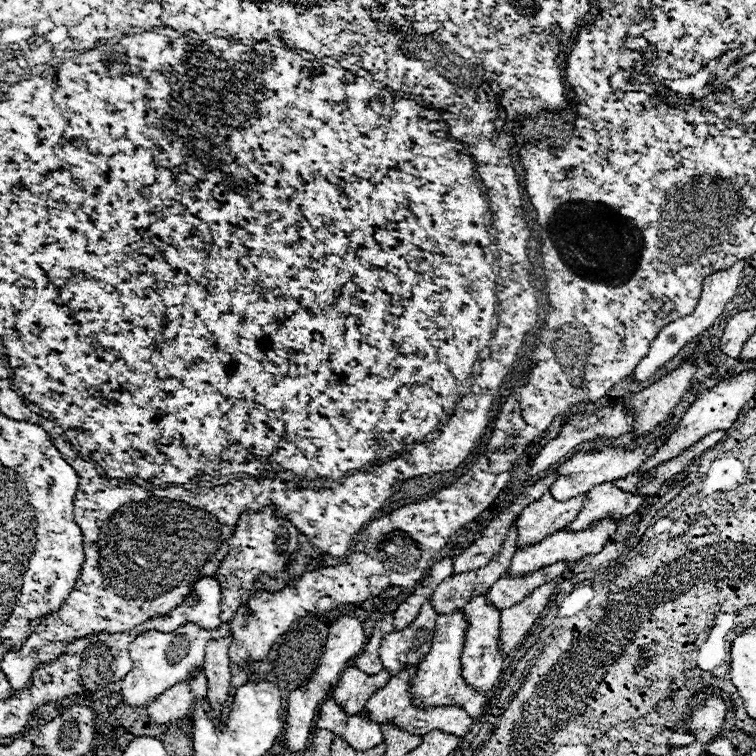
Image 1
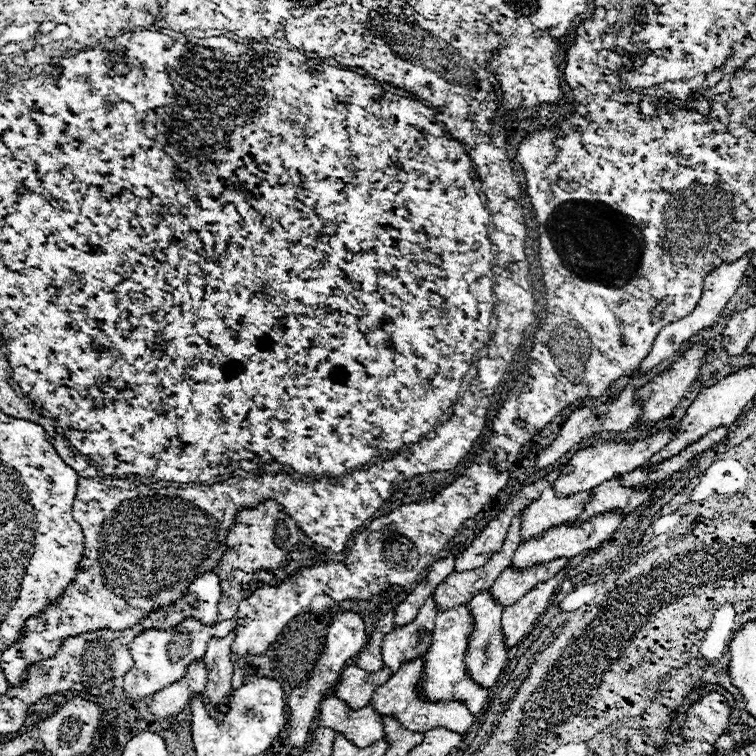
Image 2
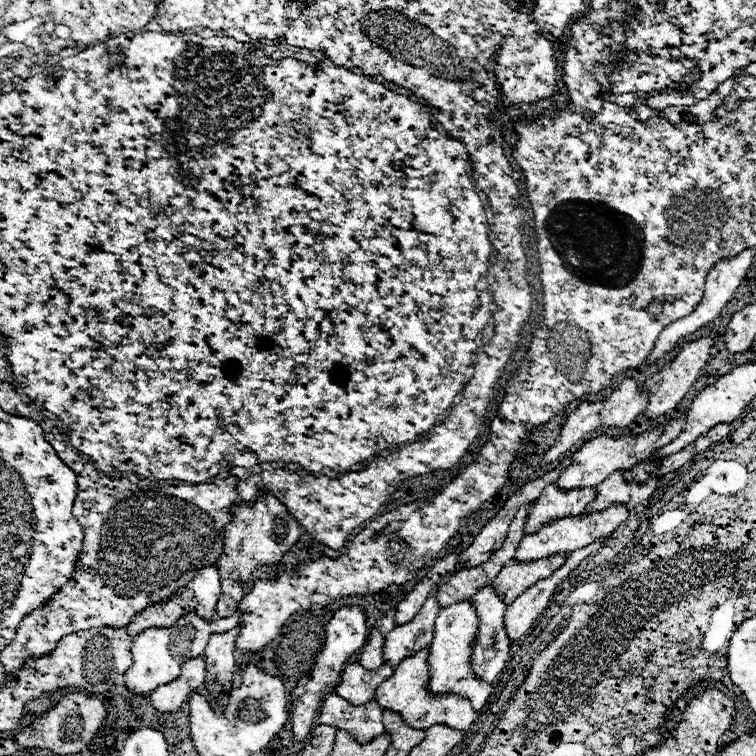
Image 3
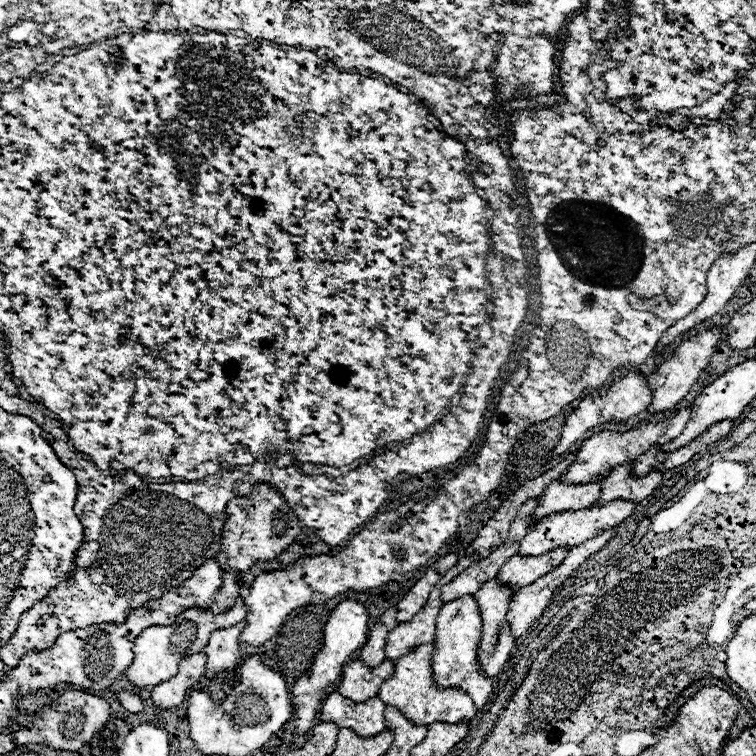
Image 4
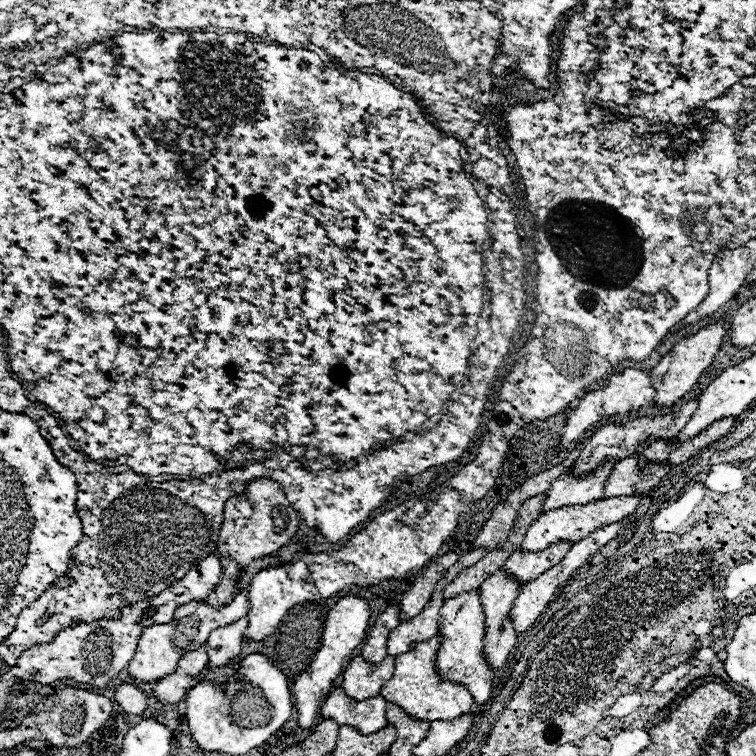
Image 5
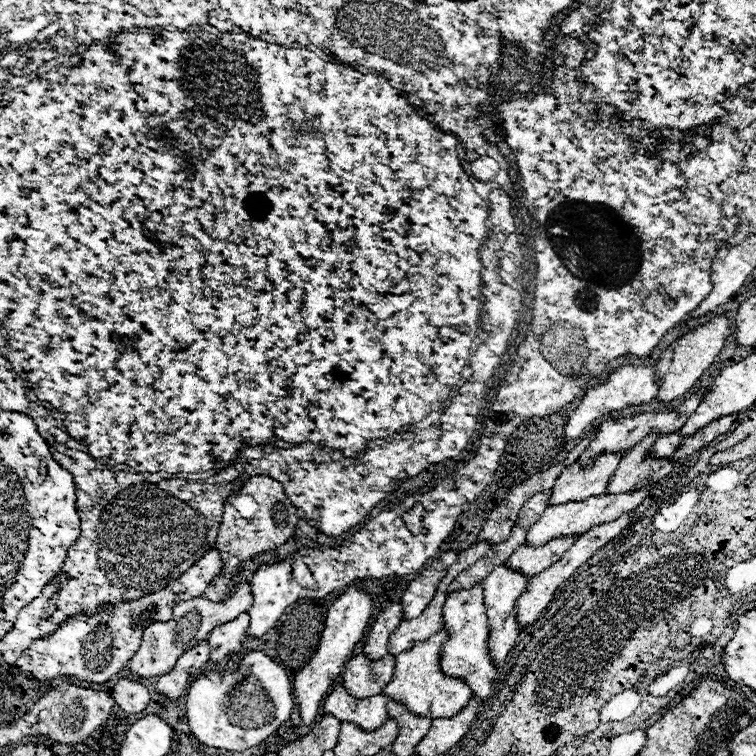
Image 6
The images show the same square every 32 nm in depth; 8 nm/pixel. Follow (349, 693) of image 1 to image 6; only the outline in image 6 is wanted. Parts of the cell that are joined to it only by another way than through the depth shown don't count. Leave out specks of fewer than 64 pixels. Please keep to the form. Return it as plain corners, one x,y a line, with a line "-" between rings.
362,652
354,654
344,670
344,686
356,698
368,698
382,692
394,676
396,656
386,654
382,660
370,660

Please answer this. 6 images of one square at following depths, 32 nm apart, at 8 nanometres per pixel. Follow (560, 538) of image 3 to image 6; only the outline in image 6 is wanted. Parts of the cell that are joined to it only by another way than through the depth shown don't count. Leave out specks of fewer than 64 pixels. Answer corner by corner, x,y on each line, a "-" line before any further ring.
648,484
646,488
634,488
634,492
626,492
626,494
602,494
602,496
590,496
590,500
582,500
582,502
570,502
570,504
550,506
542,514
542,518
530,528
530,532
526,534
526,542
530,542
532,546
542,546
544,542
548,542
550,538
556,538
556,536
564,536
564,534
578,534
578,536
582,536
592,526
596,526
600,522
616,520
624,512
634,510
648,496
648,492
650,492
652,486
654,484

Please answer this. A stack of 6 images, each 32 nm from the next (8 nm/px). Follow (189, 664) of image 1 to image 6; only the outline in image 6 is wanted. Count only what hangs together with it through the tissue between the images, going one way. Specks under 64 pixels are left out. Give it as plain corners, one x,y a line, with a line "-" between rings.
242,582
242,584
234,586
230,596
226,600
222,600
222,602
212,602
206,596
200,596
200,598
176,604
172,620
168,620
168,622
154,622
154,624
150,624
144,630
142,644
136,650
134,658
128,662
128,668
132,670
132,674
136,674
140,678
160,676
164,672
170,672
174,668
174,664
176,664
180,654
184,654
186,650
194,648
200,640
208,638
212,628
216,628
218,624
234,620
240,612
250,610
250,604
252,604
252,592
250,592
250,584
248,582

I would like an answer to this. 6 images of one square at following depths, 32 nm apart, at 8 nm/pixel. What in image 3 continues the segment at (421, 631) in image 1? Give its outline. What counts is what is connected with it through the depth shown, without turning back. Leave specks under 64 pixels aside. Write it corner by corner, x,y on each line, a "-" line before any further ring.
438,588
430,592
426,604
420,608
418,616
410,624
400,624
394,628
394,632
386,636
384,660
390,662
392,668
396,668
398,662
408,654
414,654
432,644
434,620
440,612
440,604
436,596
438,596

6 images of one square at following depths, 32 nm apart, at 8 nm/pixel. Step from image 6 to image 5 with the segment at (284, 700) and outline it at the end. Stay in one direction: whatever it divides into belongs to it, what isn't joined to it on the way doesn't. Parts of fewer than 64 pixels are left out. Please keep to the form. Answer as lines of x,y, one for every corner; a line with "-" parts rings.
250,654
240,660
240,670
228,676
224,684
218,680
200,680
186,696
186,718
192,738
204,750
228,754
246,754
262,746
294,712
288,678
262,654

